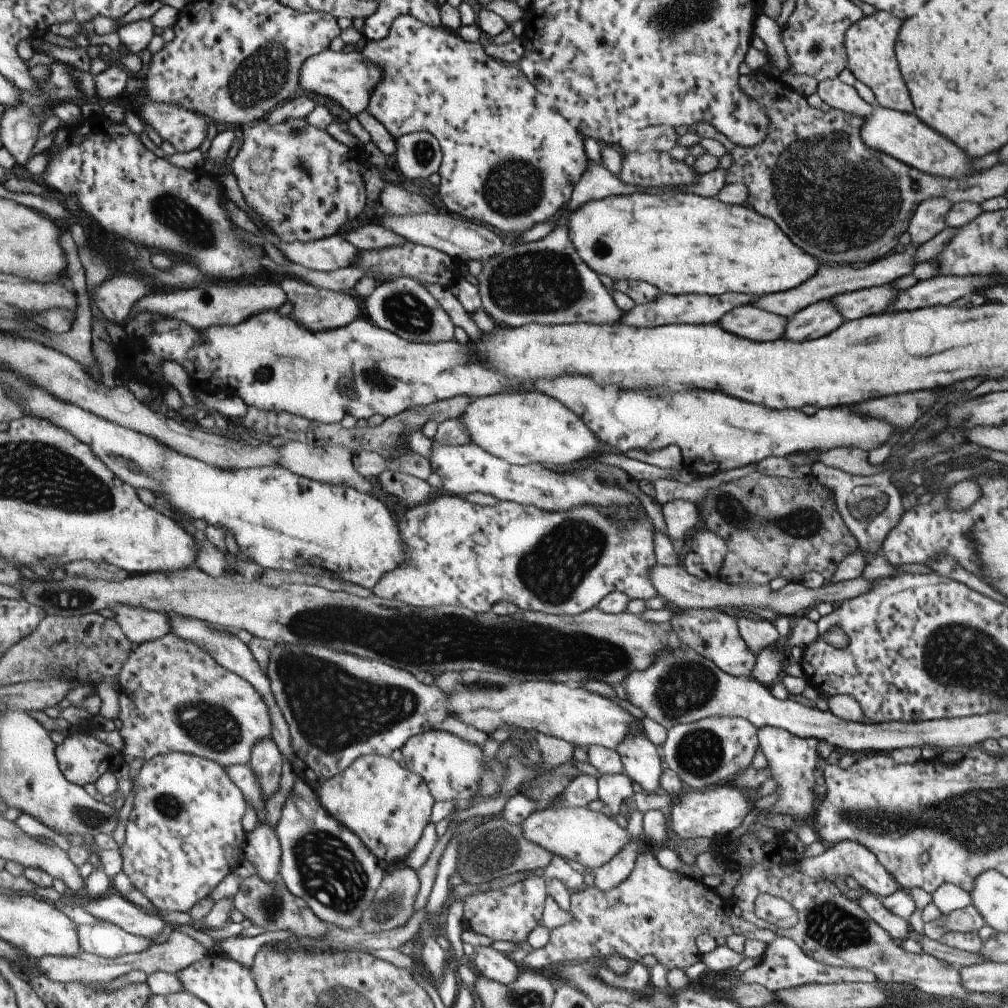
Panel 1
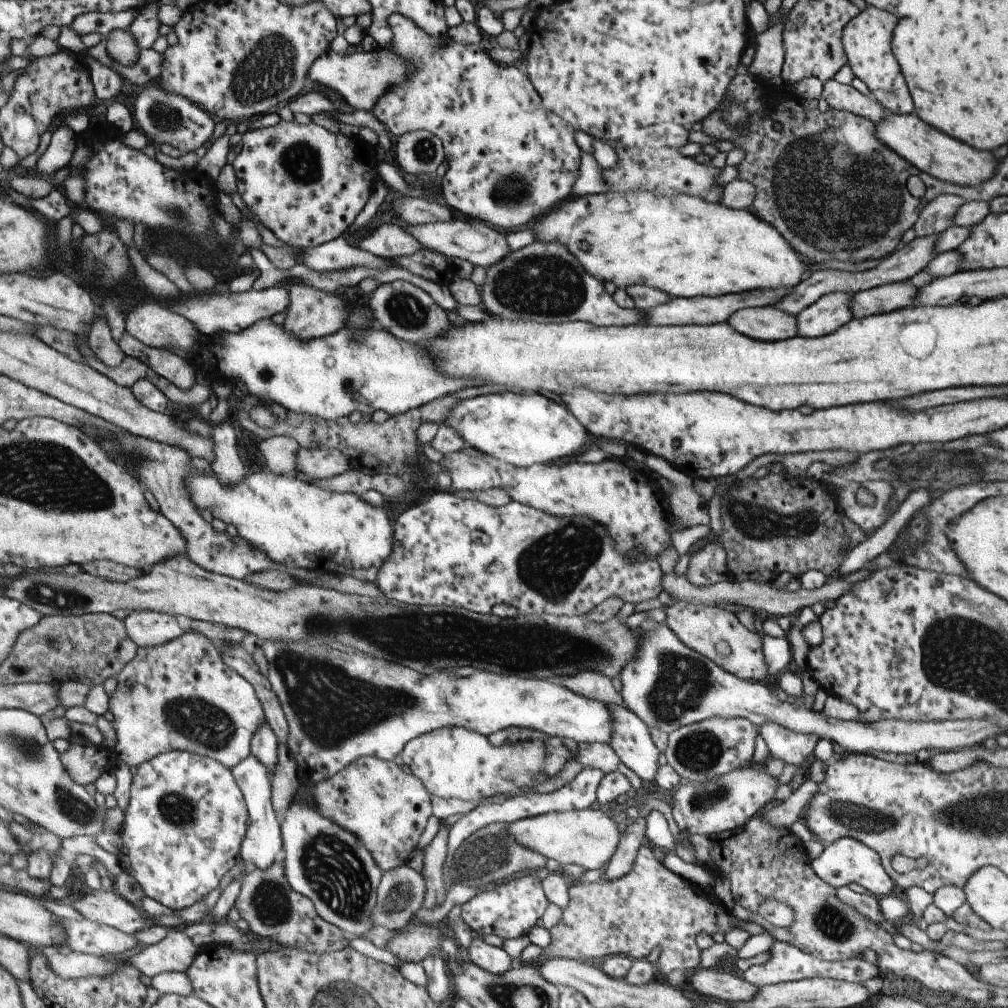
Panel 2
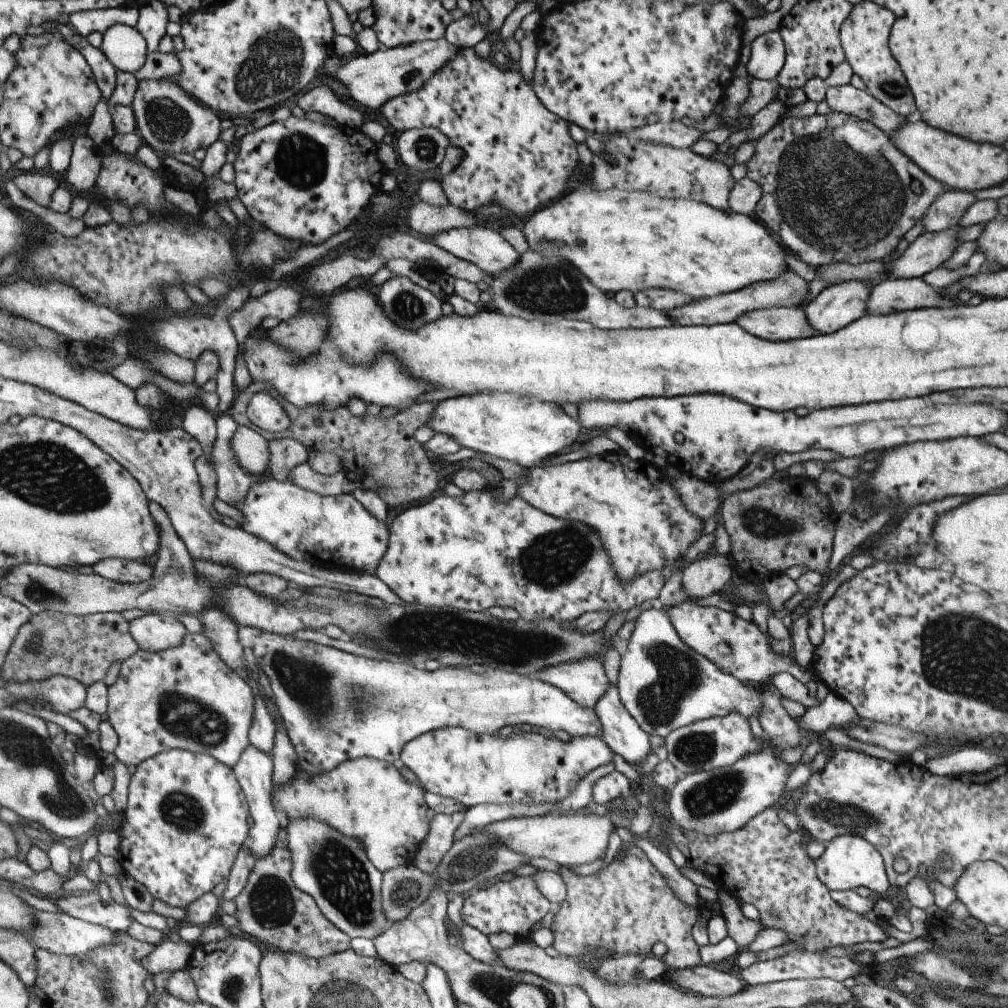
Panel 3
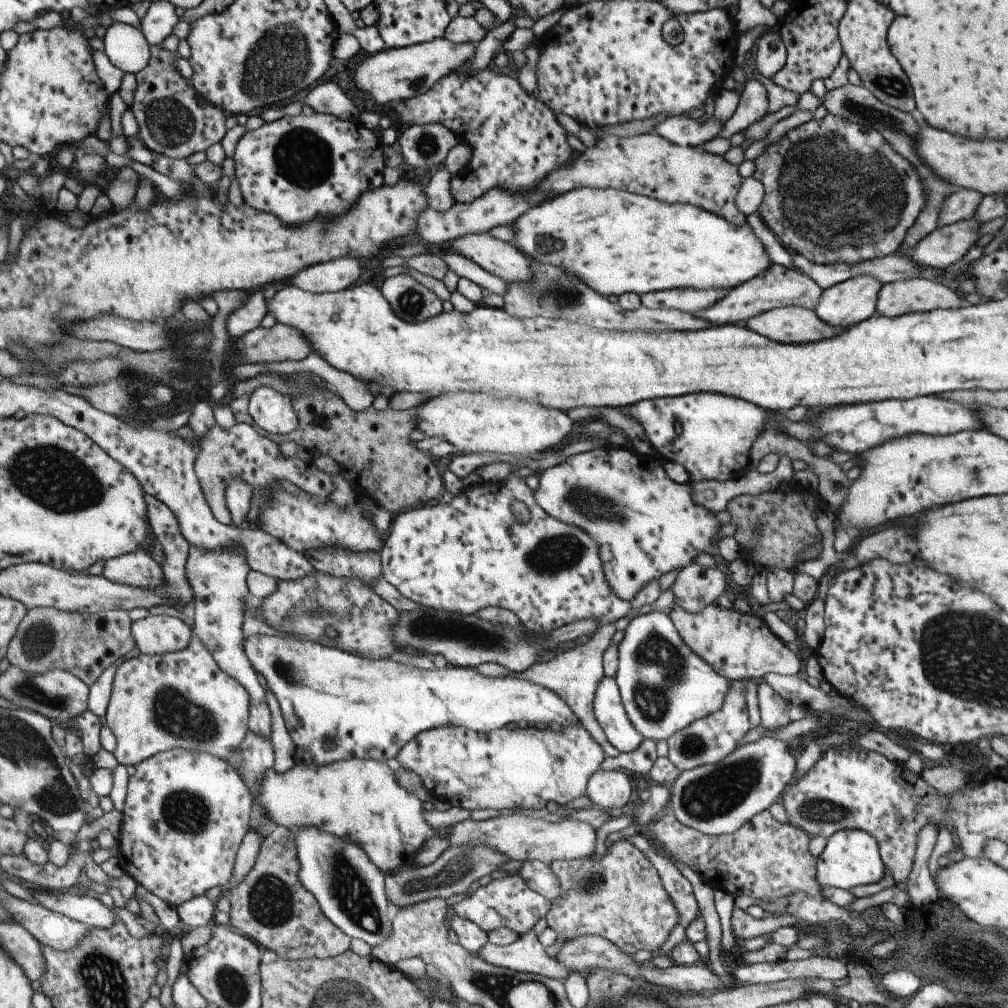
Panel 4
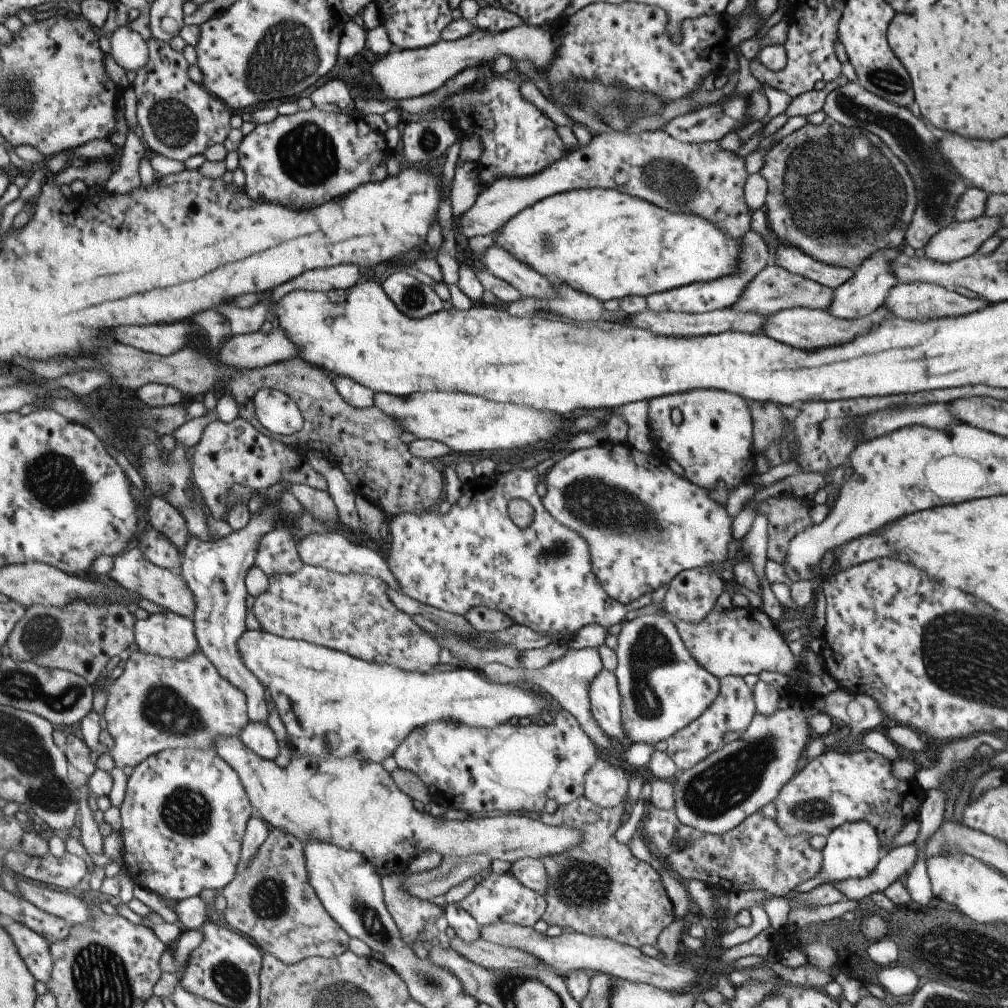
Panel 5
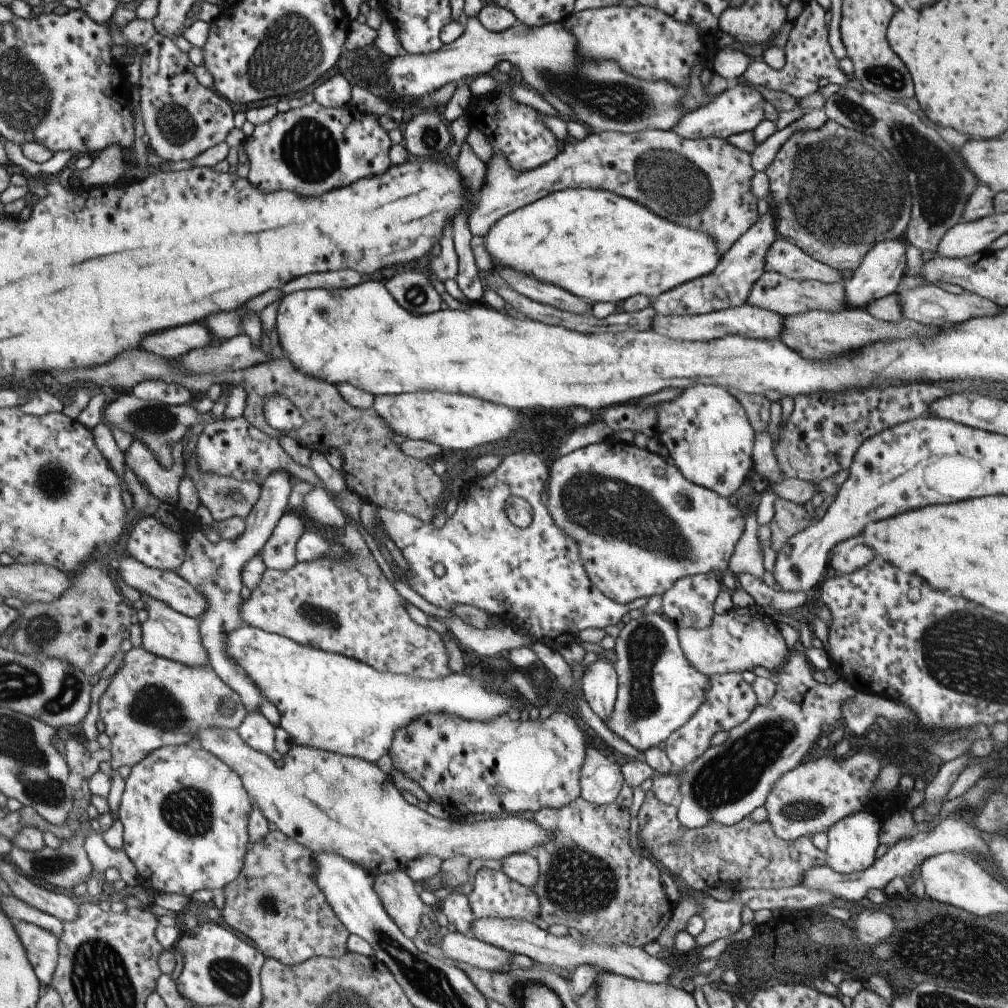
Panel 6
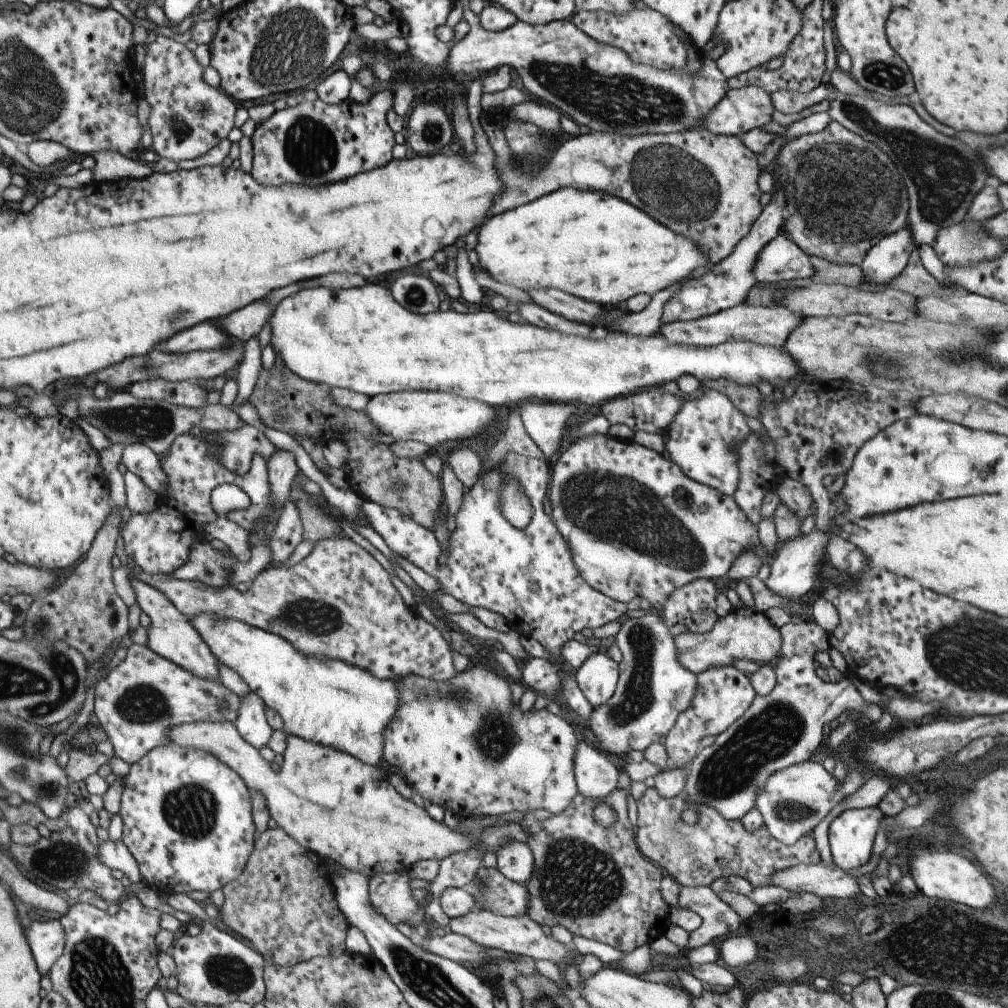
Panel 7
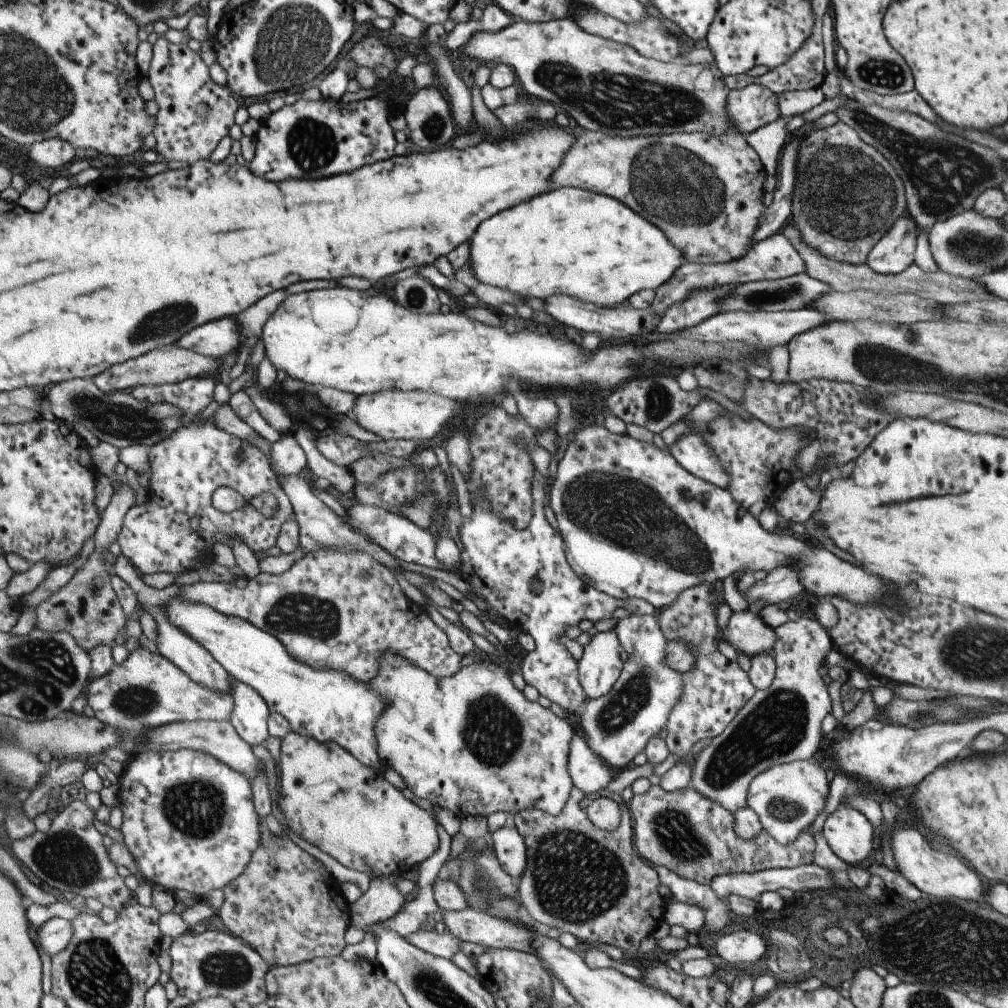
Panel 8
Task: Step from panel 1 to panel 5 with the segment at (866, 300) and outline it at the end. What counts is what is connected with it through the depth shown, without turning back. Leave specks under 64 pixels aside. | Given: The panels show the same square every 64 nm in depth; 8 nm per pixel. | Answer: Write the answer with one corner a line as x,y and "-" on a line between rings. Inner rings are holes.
910,282
909,284
896,284
888,292
882,306
888,308
888,312
898,319
918,320
920,318
920,322
928,322
928,320
938,320
938,318
946,318
946,316
958,318
958,316
970,314
974,310
984,310
988,306
988,302
980,300
980,298
966,298
966,296
956,294
955,291
949,288
933,283

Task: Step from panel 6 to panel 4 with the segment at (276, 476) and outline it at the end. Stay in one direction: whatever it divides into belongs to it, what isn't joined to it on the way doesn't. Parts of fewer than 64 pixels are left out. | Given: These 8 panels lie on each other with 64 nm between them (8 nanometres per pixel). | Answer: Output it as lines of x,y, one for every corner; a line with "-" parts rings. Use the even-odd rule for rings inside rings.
192,545
188,550
185,578
193,591
193,634
211,653
216,665
247,690
250,698
250,731
263,737
271,737
271,713
266,701
266,692
243,650
243,623
246,598
249,595
248,572
251,572
251,567
245,559
243,548
239,545
214,551

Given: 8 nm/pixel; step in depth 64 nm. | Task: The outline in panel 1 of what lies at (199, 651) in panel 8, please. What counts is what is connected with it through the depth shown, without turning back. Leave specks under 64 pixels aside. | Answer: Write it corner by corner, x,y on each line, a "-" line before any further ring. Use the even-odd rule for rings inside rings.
119,606
111,610
116,612
114,619
119,622
122,632
135,646
164,638
171,633
166,613
131,606

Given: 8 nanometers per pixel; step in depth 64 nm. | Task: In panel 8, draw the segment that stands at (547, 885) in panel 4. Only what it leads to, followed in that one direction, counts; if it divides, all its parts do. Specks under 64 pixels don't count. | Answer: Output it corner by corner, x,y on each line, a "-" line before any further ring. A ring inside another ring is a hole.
508,823
492,834
492,840
500,868
504,872
508,872
512,876
512,880
518,884
528,866
528,854
522,836
511,823

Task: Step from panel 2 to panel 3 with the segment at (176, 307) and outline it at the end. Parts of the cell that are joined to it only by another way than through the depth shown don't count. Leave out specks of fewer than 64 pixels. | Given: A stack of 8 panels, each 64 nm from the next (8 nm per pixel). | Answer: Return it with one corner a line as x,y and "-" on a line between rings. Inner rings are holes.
280,286
262,298
248,300
238,312
232,314
230,326
236,334
236,341
239,344
239,355
235,365
233,380
238,392
246,390
250,386
251,377
244,362
242,352
244,341
254,326
260,326
262,318
274,316
278,320
290,320
292,316
302,312
302,294
290,286

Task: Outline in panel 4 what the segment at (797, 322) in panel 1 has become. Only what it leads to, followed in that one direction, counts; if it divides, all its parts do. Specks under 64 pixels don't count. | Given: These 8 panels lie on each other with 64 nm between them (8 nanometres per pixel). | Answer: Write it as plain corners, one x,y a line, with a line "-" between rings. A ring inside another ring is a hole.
861,275
830,289
823,294
814,310
832,327
858,325
877,313
877,303
883,283
871,275

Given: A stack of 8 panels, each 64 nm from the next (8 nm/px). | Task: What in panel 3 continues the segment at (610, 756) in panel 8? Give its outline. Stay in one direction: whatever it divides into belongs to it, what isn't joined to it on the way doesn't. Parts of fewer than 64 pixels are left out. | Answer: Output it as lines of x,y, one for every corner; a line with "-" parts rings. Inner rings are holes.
646,606
636,618
628,648
621,656
617,688
622,705
638,726
643,726
644,733
664,739
674,730
730,712
738,712
748,720
752,716
760,720
764,712
761,686
740,683
689,648
676,634
666,609
655,610
651,606

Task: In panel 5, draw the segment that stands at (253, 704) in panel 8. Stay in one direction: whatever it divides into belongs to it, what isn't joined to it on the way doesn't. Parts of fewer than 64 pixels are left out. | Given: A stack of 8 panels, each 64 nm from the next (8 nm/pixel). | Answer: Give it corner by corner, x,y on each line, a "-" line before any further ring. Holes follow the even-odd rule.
248,722
240,732
239,740
258,758
272,762
278,756
278,742
274,732
264,722

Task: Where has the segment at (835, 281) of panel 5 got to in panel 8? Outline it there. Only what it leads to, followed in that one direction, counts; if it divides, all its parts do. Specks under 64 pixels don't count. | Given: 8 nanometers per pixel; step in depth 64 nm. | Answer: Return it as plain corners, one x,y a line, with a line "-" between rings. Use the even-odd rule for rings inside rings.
778,233
762,240
760,244
756,244
740,260
717,264
684,262
684,266
680,266
680,270
676,270
676,274
672,274
671,278
668,278
668,282
664,282
664,286
655,290
655,298
651,306
656,314
660,314
672,304
678,304
678,302
686,300
688,294
694,292
694,290
710,290
716,284
722,286
722,284
730,284
730,282
748,283
751,281
778,280
804,274
804,272
806,272
806,264
800,258
798,250
790,244
784,234

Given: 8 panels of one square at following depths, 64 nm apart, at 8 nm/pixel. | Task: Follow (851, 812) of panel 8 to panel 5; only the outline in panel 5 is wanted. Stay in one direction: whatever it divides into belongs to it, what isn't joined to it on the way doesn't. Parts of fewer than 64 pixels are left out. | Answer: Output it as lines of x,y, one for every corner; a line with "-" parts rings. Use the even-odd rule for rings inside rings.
848,822
836,830
828,837
828,843
822,850
822,867
816,876
798,886
785,896
772,897
762,904
762,909
768,914
770,925
777,932
788,923
788,913
790,909
790,900
794,894
800,892
810,892
818,888
820,884
829,884
832,882
842,882
843,880
856,880
856,878
868,878
876,870
876,864
879,864
881,858
880,840
876,830
868,822

